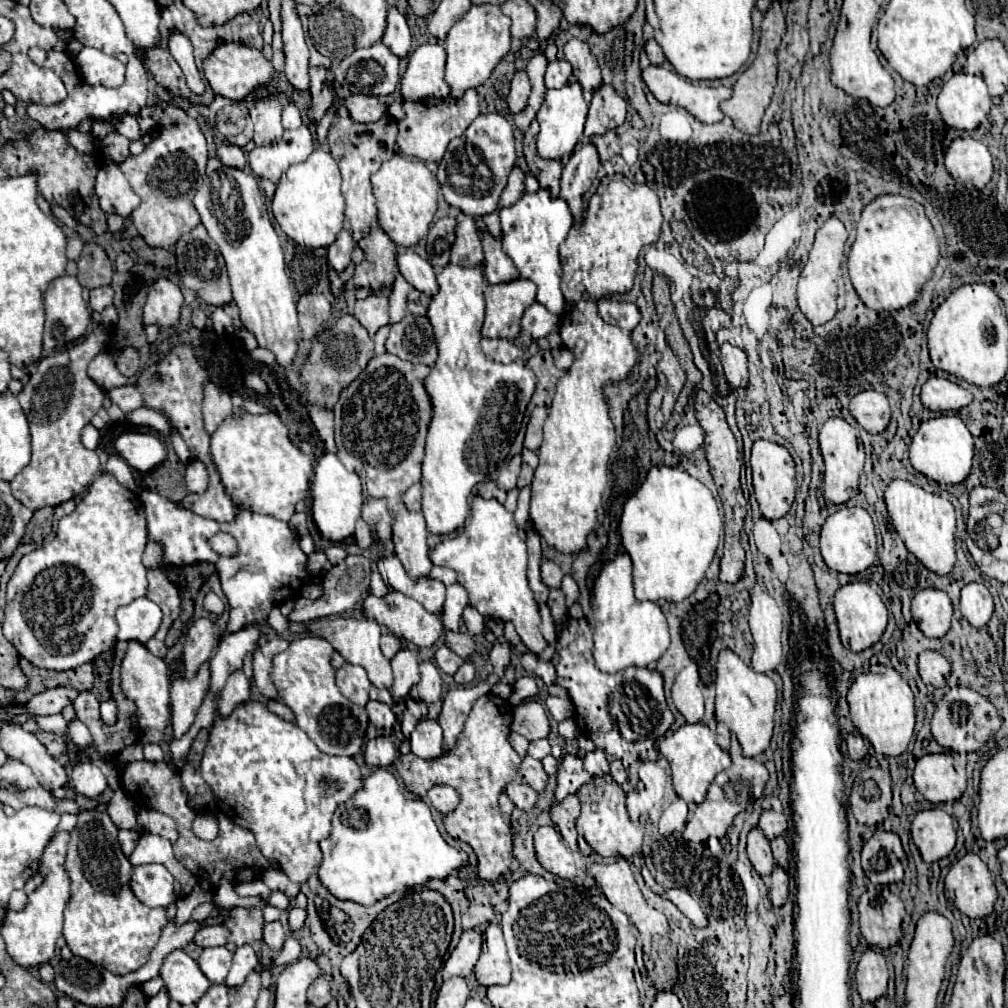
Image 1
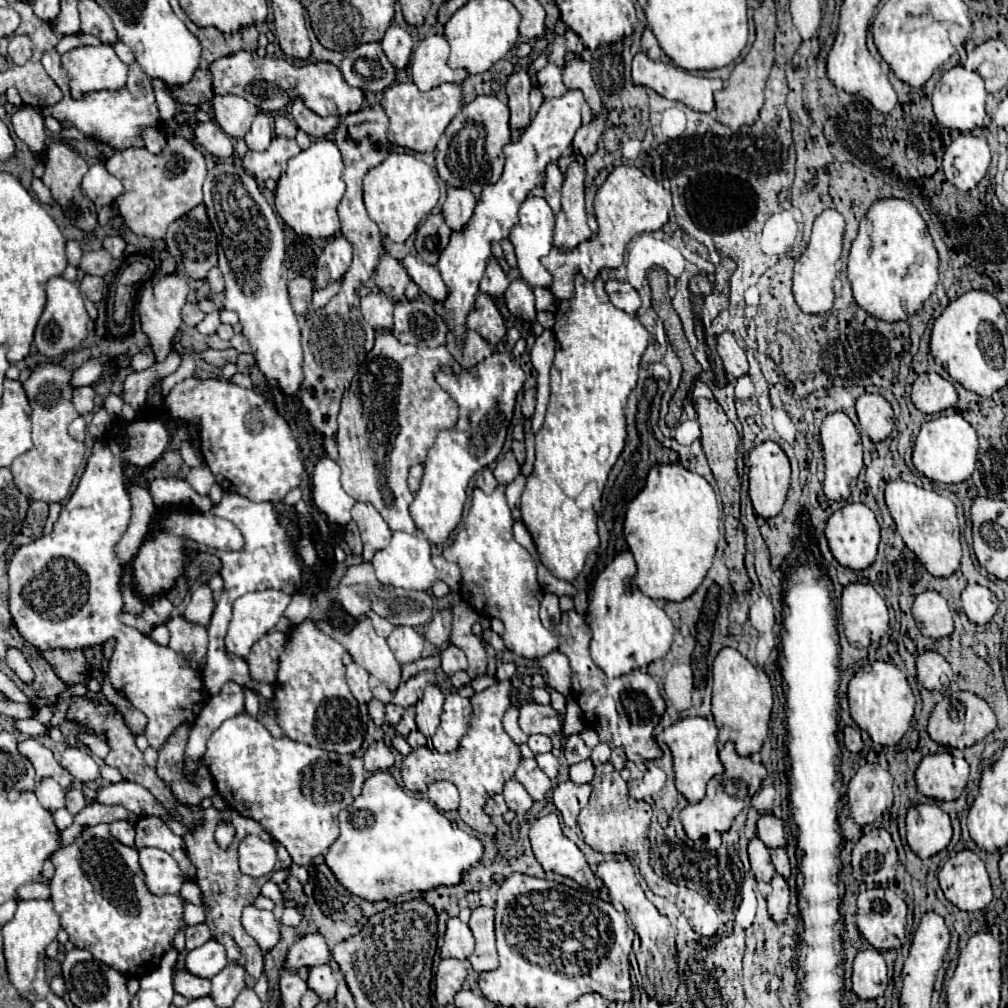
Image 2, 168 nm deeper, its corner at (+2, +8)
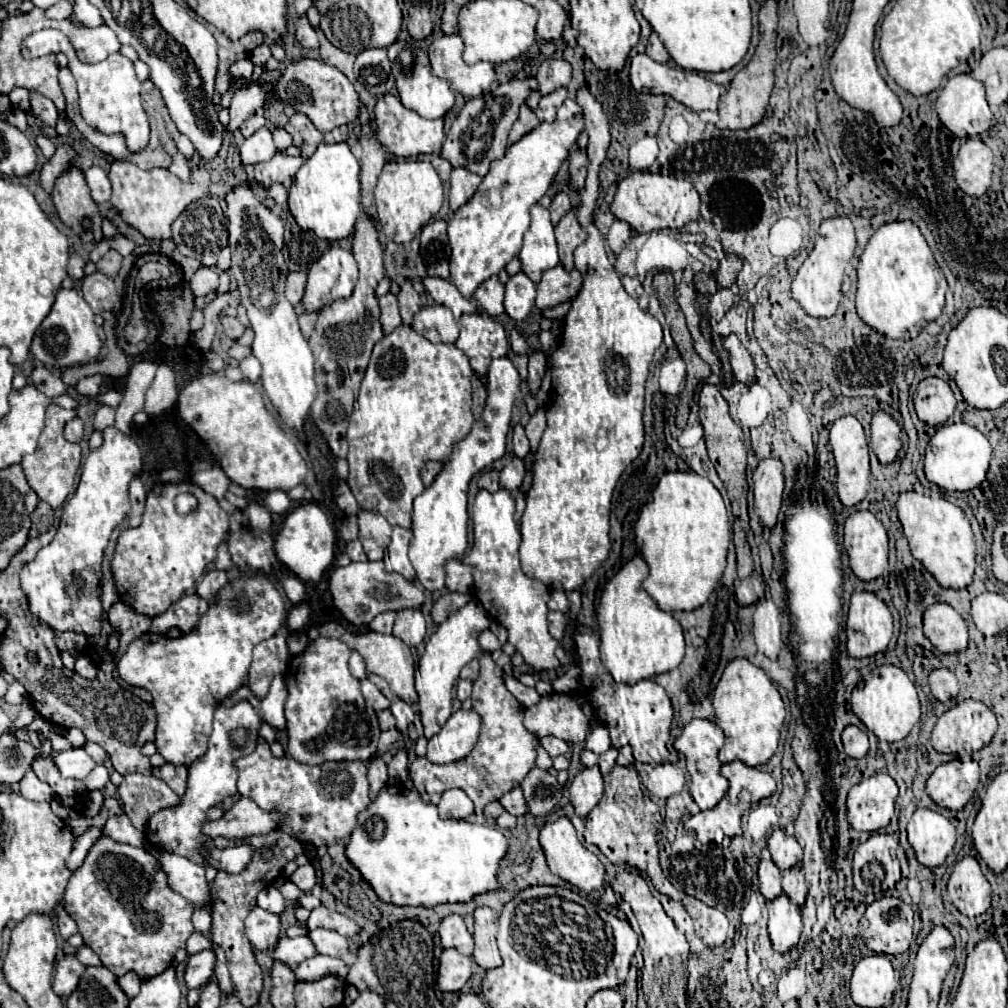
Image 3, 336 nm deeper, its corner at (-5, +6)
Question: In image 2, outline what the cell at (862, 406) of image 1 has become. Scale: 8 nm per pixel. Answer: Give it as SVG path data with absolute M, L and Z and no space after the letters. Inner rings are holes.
M866 393L856 401L862 431L874 441L884 441L894 429L894 413L890 403L878 393Z

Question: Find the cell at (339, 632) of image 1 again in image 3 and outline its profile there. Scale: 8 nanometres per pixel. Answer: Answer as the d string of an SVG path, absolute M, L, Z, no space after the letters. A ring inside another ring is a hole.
M367 631L367 633L349 633L351 641L345 641L351 649L355 649L367 665L367 673L375 673L379 677L383 677L389 687L393 689L393 693L397 697L401 697L405 703L415 703L417 701L417 693L415 693L415 685L413 685L413 673L415 673L415 661L413 661L413 653L411 649L401 643L401 639L393 637L393 635L383 635L383 633L375 633L375 631ZM403 655L405 655L405 663L403 663Z

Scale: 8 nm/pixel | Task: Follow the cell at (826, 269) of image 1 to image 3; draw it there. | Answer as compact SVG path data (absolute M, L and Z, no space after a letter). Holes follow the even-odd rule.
M845 217L825 219L817 231L815 247L801 265L797 277L793 279L793 297L801 303L801 307L811 317L831 317L841 301L841 281L845 275L845 267L849 265L855 251L855 231L853 223Z

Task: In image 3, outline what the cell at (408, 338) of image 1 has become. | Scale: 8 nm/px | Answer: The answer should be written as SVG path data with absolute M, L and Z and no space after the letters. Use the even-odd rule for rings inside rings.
M441 305L423 307L413 317L411 327L419 335L425 335L425 339L429 339L431 343L455 343L459 335L459 327L453 313Z

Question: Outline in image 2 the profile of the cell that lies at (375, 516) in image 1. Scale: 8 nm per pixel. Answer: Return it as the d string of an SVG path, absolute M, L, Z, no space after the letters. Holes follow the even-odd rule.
M356 503L352 509L352 521L358 525L360 539L364 543L364 561L370 561L376 551L390 545L392 531L384 517L370 503Z

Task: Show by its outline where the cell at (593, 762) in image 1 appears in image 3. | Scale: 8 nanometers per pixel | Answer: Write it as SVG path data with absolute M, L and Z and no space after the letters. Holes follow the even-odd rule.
M613 747L599 755L599 769L601 769L603 775L609 773L615 767L615 759L617 759L617 749L613 749Z

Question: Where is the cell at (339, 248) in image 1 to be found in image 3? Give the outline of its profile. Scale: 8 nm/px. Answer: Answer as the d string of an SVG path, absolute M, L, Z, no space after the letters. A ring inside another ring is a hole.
M331 247L309 269L305 297L301 309L319 311L331 305L335 299L349 297L357 281L357 263L351 251L343 247Z

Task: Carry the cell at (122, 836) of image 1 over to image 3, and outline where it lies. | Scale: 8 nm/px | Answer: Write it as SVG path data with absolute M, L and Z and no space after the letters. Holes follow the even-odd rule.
M127 815L109 817L107 823L105 823L105 827L103 827L103 833L109 835L111 839L119 841L119 843L129 843L129 845L135 845L135 847L143 847L145 845L143 833L137 831L133 827L133 823L129 823Z

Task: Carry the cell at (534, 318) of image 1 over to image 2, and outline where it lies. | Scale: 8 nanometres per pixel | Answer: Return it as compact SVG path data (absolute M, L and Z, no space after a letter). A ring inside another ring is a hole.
M522 279L510 281L510 285L504 293L504 299L506 299L508 311L514 317L518 317L522 321L534 321L536 319L534 293L532 293L532 287L526 281L522 281Z

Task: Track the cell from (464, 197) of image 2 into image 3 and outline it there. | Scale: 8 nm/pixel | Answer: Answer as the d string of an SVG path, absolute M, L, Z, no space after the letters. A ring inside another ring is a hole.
M459 167L453 169L451 173L451 191L449 191L449 203L451 203L451 211L457 211L459 207L463 207L477 191L481 183L481 177Z

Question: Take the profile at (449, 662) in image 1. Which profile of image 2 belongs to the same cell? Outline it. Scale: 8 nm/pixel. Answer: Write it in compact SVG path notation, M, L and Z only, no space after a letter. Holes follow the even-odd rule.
M450 645L446 651L442 651L442 669L446 675L454 675L456 671L466 671L468 661L462 649Z

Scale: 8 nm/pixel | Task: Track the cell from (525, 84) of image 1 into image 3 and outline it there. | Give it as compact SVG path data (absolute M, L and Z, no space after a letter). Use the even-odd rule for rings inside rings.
M523 103L521 111L519 111L519 119L515 121L515 125L513 125L511 133L509 133L509 145L515 143L515 141L519 141L525 133L529 133L531 129L535 129L537 125L539 125L539 119L537 119L535 111L527 103Z

